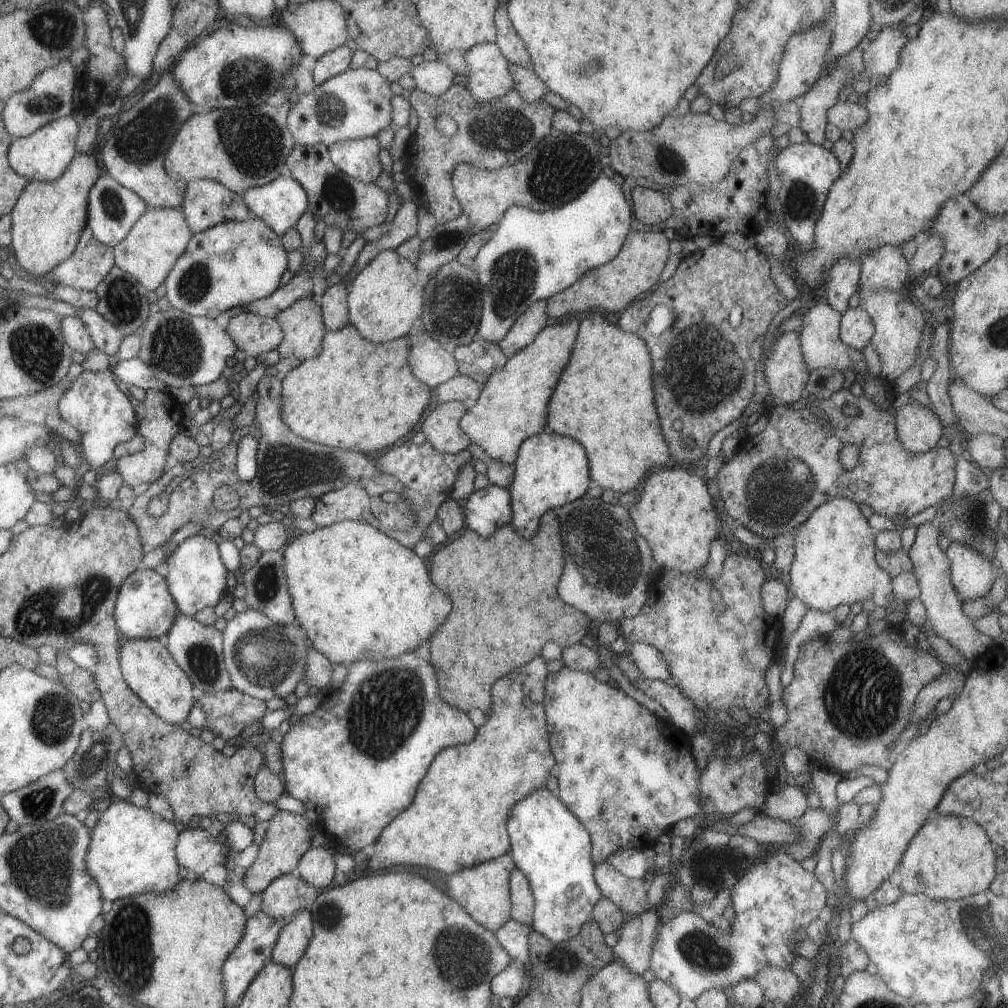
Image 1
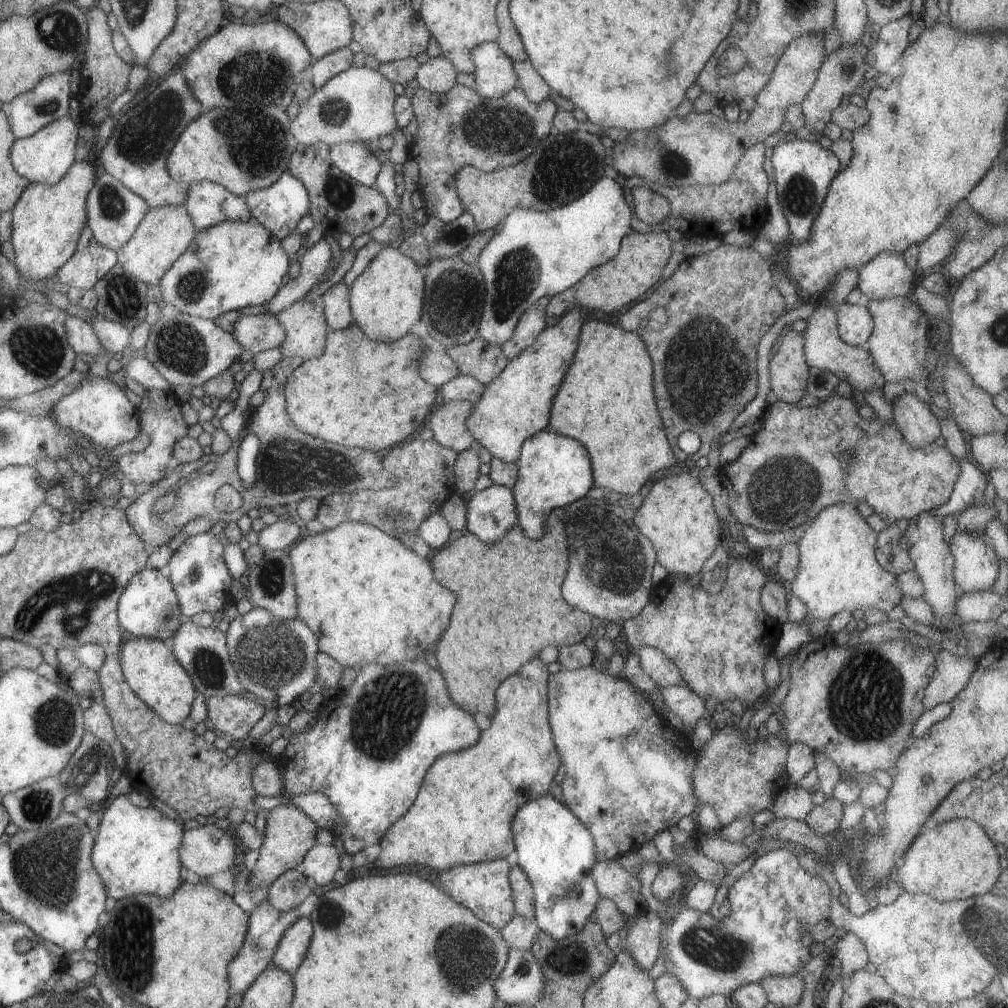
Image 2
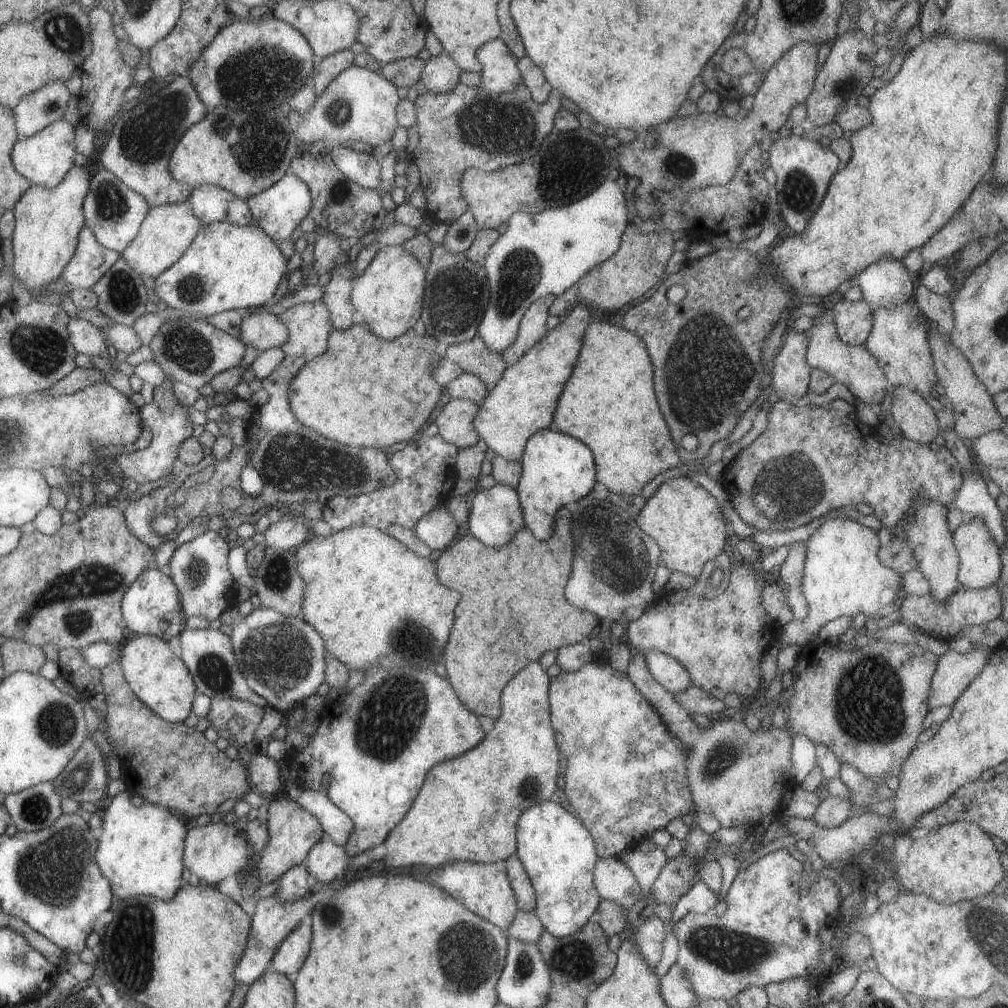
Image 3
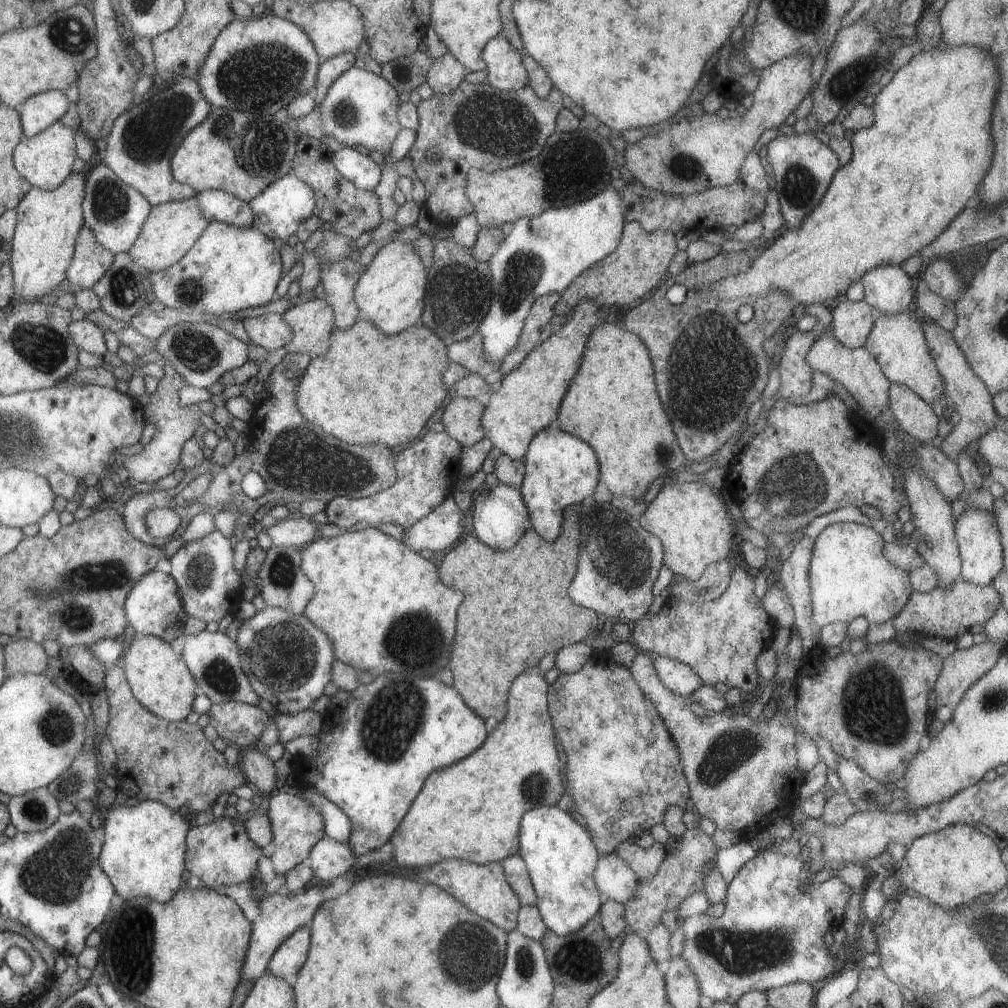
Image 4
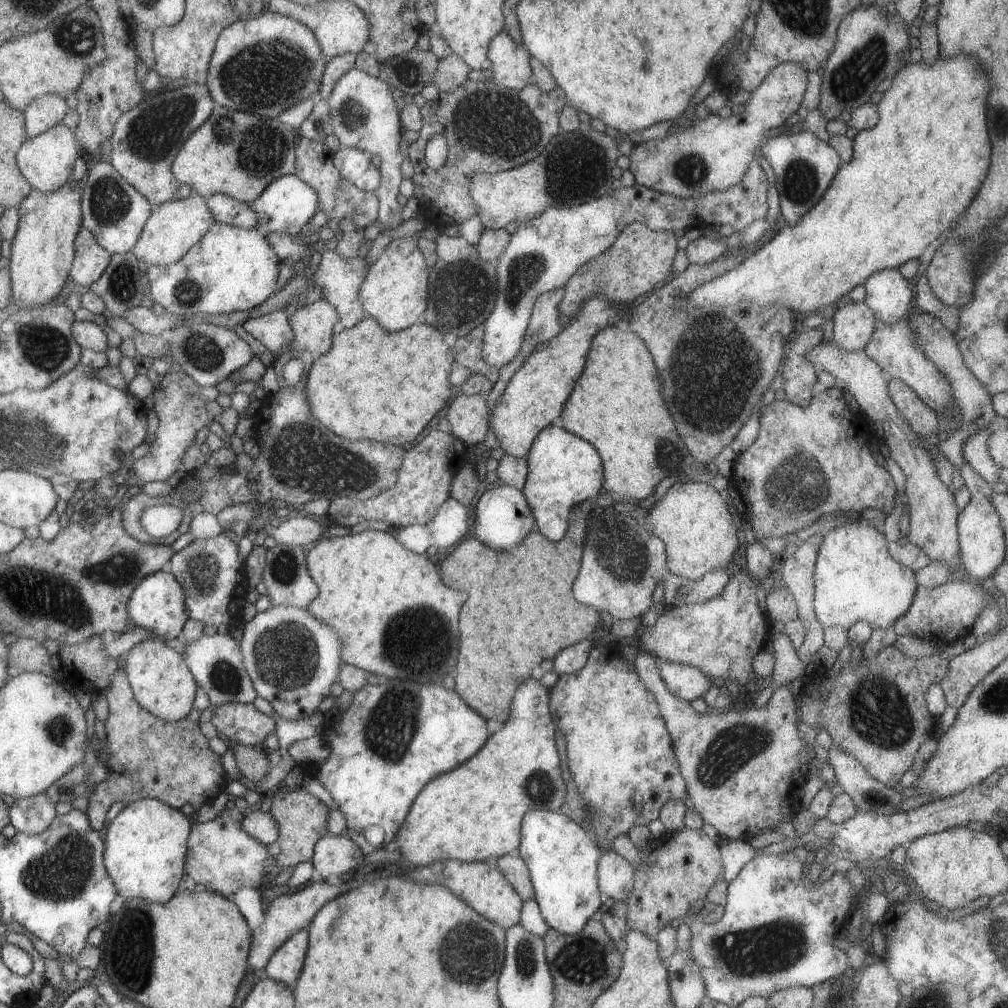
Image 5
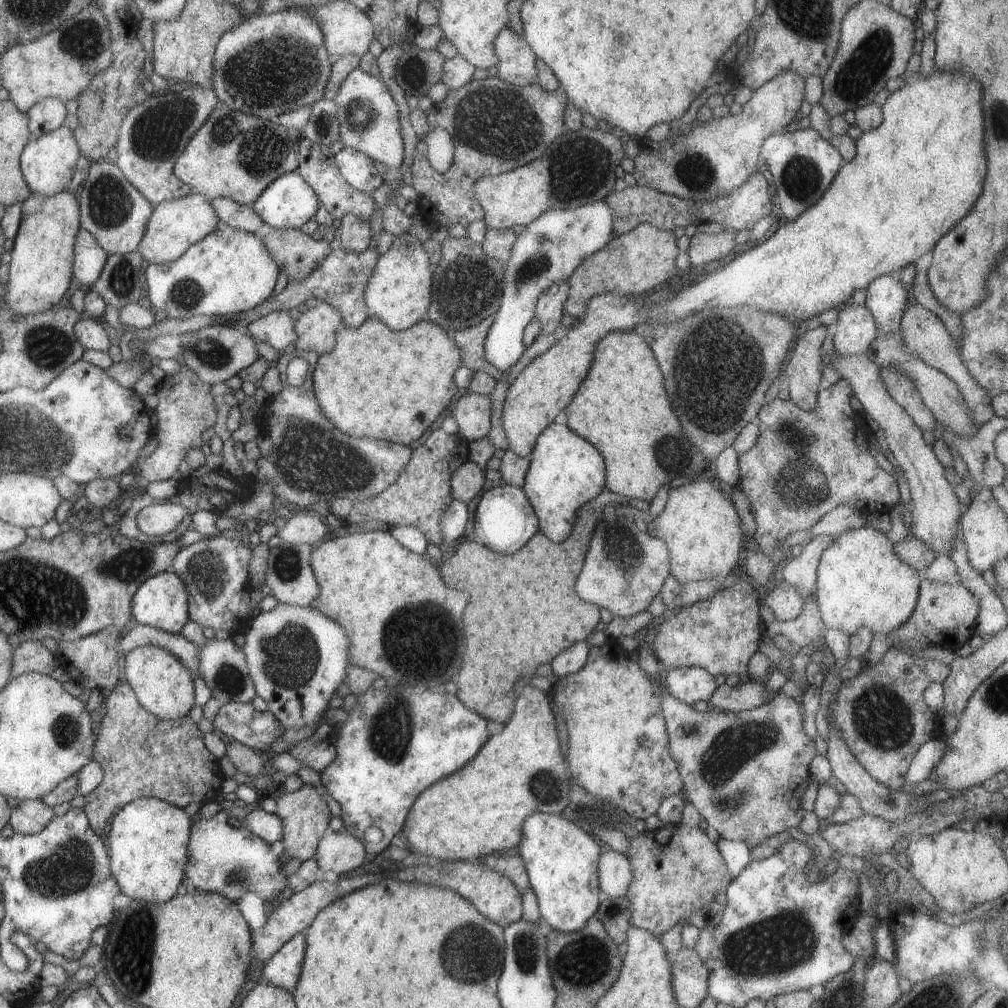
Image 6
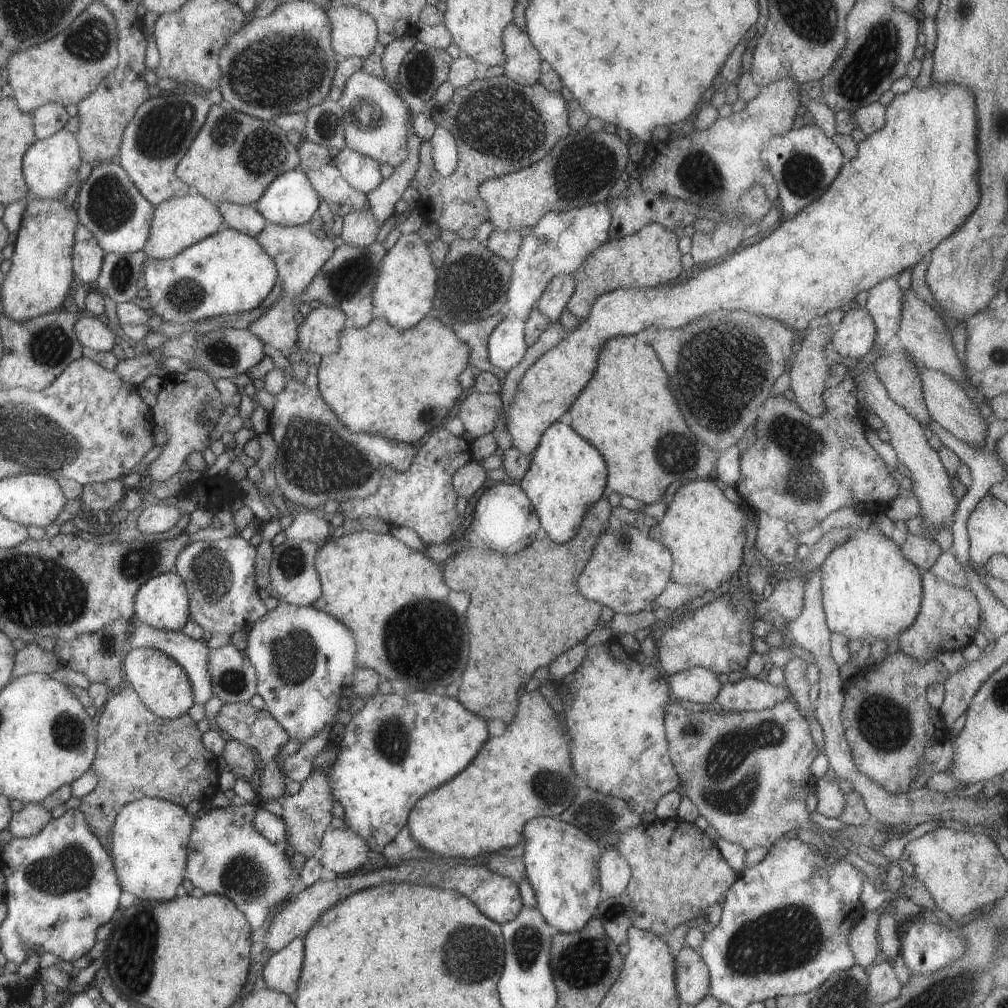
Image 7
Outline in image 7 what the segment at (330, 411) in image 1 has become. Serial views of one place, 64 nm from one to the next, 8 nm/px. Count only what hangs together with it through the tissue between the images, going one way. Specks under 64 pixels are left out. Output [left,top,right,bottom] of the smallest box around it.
[316,315,469,445]

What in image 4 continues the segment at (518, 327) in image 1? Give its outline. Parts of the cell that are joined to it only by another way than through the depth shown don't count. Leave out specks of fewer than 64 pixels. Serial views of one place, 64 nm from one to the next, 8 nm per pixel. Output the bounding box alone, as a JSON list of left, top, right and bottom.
[500,292,560,377]

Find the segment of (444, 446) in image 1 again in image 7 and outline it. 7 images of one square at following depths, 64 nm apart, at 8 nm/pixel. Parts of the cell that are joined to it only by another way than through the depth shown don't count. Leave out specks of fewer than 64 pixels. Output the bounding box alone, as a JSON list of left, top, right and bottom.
[456,392,502,440]

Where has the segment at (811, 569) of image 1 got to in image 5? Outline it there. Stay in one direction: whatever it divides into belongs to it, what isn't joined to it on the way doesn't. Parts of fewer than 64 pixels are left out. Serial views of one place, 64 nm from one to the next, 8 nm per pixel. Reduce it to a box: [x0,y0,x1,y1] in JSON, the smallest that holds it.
[813,519,917,631]

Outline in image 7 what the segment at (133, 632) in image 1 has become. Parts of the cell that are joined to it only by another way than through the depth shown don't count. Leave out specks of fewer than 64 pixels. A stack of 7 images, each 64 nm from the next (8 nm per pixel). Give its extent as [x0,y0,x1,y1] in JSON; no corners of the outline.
[132,572,190,631]

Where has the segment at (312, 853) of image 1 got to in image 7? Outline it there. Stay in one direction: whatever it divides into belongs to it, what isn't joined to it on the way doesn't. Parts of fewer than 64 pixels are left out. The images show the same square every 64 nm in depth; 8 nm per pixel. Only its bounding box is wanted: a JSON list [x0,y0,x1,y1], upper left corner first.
[318,829,371,874]

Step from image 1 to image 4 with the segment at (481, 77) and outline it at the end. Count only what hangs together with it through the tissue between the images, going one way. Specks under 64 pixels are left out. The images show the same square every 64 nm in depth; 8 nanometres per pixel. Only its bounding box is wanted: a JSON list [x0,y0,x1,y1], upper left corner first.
[481,35,528,90]

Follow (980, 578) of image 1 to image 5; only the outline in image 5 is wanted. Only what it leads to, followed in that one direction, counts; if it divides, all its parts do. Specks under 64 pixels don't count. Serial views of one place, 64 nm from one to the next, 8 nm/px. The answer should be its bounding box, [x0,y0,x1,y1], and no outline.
[956,462,1005,584]

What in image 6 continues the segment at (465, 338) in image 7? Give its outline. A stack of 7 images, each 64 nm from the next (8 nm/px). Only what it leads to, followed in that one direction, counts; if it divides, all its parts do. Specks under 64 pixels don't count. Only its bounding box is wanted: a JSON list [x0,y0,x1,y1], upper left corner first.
[452,315,505,382]

